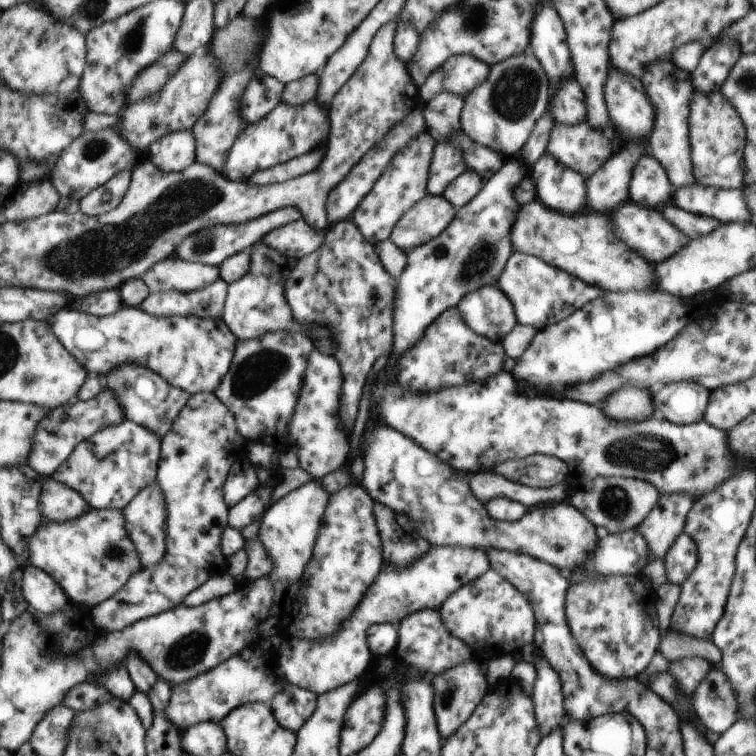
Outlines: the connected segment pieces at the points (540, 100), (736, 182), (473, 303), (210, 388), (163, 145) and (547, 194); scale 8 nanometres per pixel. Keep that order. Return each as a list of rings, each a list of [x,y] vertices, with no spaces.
[[[526,52],[491,65],[488,78],[465,98],[460,129],[476,144],[484,144],[508,159],[517,156],[524,148],[537,120],[547,110],[550,82],[538,58]]]
[[[692,90],[688,106],[692,166],[695,182],[702,186],[720,189],[736,189],[744,186],[744,149],[747,136],[740,115],[721,90],[710,96]]]
[[[497,285],[466,294],[455,307],[468,328],[492,342],[501,343],[519,324],[512,302]]]
[[[141,307],[122,308],[120,314],[100,320],[96,316],[88,316],[88,312],[60,308],[56,314],[46,318],[46,324],[90,375],[105,377],[114,367],[135,364],[152,370],[168,384],[190,394],[213,393],[230,370],[236,350],[236,338],[220,320],[202,321],[195,316],[150,316]]]
[[[191,130],[172,132],[150,144],[148,160],[162,172],[182,172],[196,162],[196,140]]]
[[[550,154],[542,155],[530,168],[536,184],[536,200],[562,214],[580,214],[586,208],[586,180]]]

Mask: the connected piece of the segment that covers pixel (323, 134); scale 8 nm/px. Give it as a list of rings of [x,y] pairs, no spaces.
[[[310,100],[300,106],[290,106],[286,102],[281,102],[266,118],[249,124],[236,138],[234,146],[226,156],[226,164],[221,175],[234,182],[246,181],[258,170],[272,168],[326,145],[328,138],[330,138],[328,108],[318,106],[316,100]]]

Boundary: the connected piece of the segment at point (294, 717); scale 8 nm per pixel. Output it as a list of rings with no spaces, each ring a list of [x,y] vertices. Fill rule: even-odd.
[[[288,684],[284,690],[280,688],[276,692],[276,698],[272,700],[270,708],[274,718],[284,728],[298,732],[316,708],[316,694]]]

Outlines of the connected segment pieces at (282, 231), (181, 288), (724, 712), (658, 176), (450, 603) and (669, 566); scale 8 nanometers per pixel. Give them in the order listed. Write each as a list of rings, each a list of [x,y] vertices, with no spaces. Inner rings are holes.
[[[304,219],[285,224],[264,236],[264,244],[290,258],[302,258],[320,248],[324,232],[312,228]],[[320,232],[320,234],[318,234]]]
[[[174,256],[156,262],[144,273],[142,280],[151,293],[192,292],[212,286],[218,278],[220,267],[202,263],[184,262]]]
[[[713,667],[698,686],[693,706],[706,730],[716,734],[726,732],[740,718],[736,690],[719,667]]]
[[[648,152],[644,154],[630,180],[630,200],[660,211],[672,201],[672,185],[664,167]]]
[[[488,570],[486,574],[482,574],[474,582],[464,584],[450,598],[446,598],[446,602],[440,606],[440,618],[442,618],[444,626],[448,628],[448,632],[454,634],[464,644],[468,644],[474,650],[476,657],[485,663],[496,658],[499,653],[516,655],[524,646],[535,642],[536,618],[534,618],[531,603],[528,602],[524,594],[512,586],[512,583],[508,582],[506,578],[502,578],[496,570]]]
[[[686,532],[682,533],[663,558],[667,582],[682,584],[695,569],[698,562],[696,542]]]

